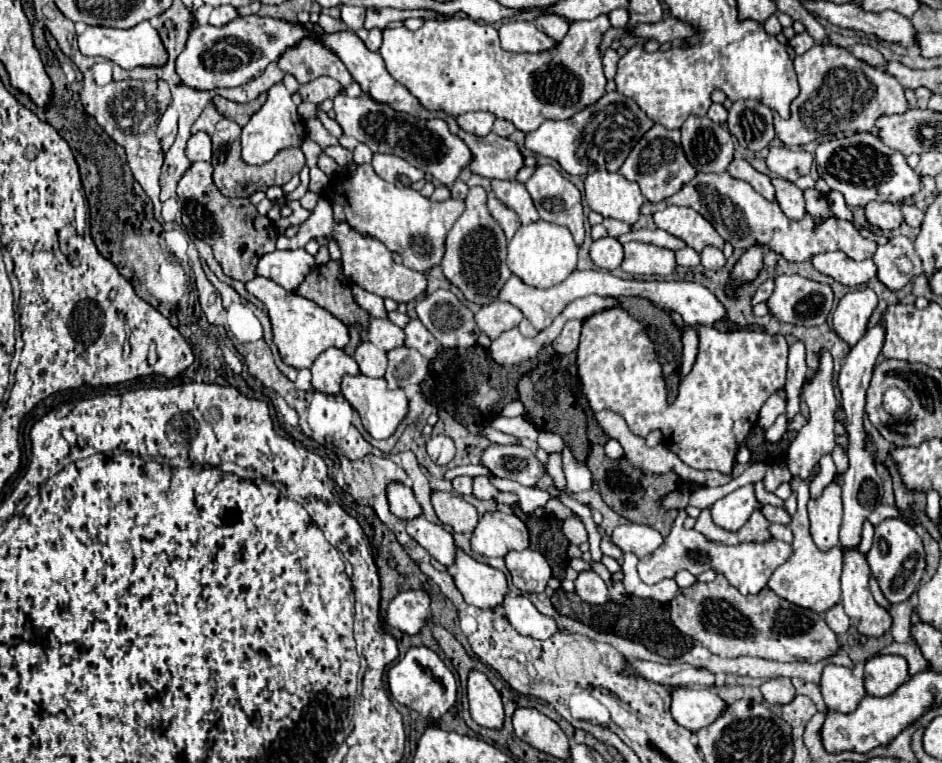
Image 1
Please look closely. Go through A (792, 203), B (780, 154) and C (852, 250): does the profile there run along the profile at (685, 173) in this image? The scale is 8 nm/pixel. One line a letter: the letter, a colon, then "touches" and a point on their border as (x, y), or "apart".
A: apart
B: apart
C: touches (673, 195)

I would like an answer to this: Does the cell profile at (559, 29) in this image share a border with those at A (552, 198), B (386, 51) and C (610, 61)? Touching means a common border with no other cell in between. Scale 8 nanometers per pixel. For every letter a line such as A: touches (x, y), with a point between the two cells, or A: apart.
A: apart
B: touches (565, 34)
C: apart

